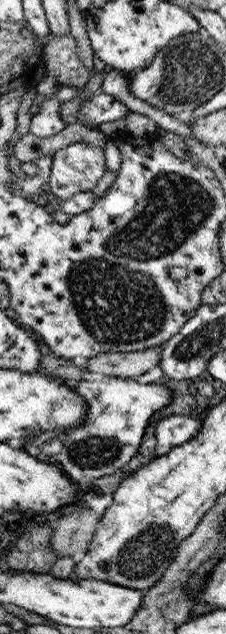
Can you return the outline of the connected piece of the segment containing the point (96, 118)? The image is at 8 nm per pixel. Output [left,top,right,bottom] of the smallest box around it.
[77,93,128,127]

